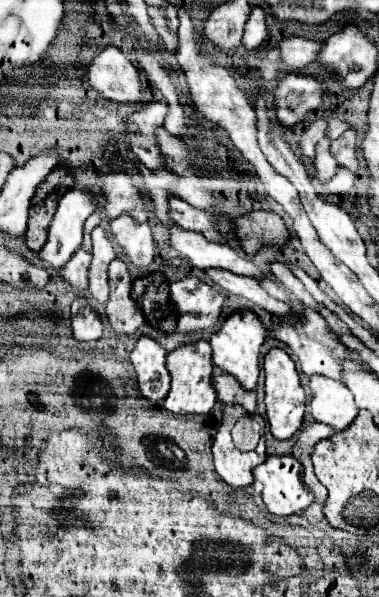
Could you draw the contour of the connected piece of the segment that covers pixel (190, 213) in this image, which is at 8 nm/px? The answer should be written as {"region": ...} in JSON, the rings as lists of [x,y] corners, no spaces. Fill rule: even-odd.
{"region":[[[171,197],[169,207],[171,207],[171,217],[179,227],[183,227],[187,231],[199,231],[209,241],[225,243],[225,237],[217,231],[215,223],[213,223],[213,211],[195,209],[195,207],[191,207],[187,201],[183,201],[179,197]]]}

